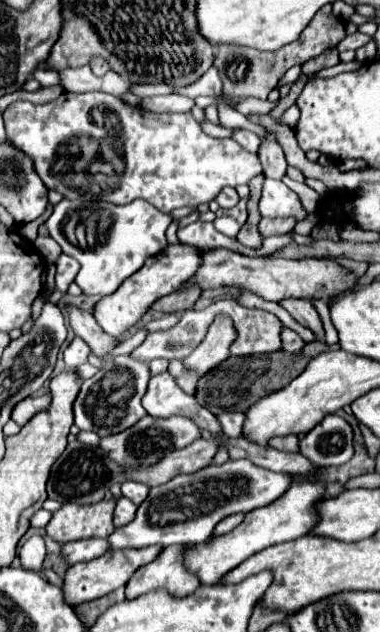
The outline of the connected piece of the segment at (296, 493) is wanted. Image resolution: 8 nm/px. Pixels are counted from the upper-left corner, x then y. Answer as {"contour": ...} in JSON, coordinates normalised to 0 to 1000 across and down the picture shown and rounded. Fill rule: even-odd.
{"contour":[[[826,761],[768,764],[763,774],[737,790],[726,790],[726,796],[711,796],[705,802],[684,802],[674,809],[647,812],[642,824],[605,843],[558,850],[521,862],[489,862],[484,875],[479,875],[484,897],[505,910],[516,910],[532,926],[568,926],[584,916],[584,910],[595,910],[605,900],[632,894],[658,878],[668,878],[700,866],[747,859],[747,856],[800,850],[837,824],[837,818],[826,812],[826,796],[842,793],[847,780],[853,780],[847,764],[826,764]]]}

